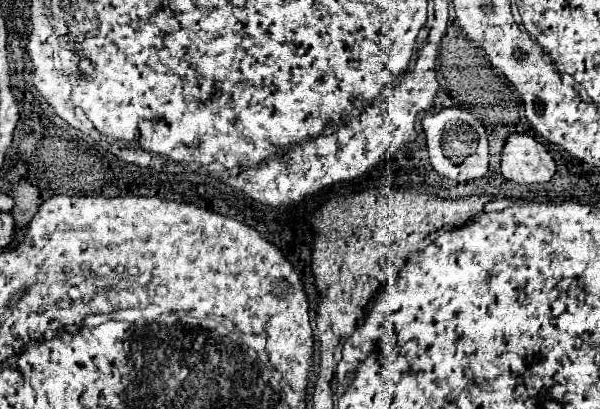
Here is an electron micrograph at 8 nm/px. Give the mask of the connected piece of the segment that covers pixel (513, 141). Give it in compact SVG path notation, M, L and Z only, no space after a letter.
M509 135L501 153L501 173L521 185L547 183L555 175L555 161L543 143L529 135Z

